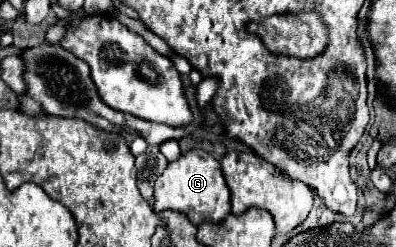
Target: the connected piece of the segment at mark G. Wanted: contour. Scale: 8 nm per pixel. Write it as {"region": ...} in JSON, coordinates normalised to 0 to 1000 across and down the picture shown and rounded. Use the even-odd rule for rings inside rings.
{"region":[[[485,607],[460,623],[444,656],[429,656],[389,753],[389,858],[409,850],[444,850],[465,866],[490,915],[515,899],[556,907],[581,866],[581,769],[571,761],[556,656],[515,607]]]}

